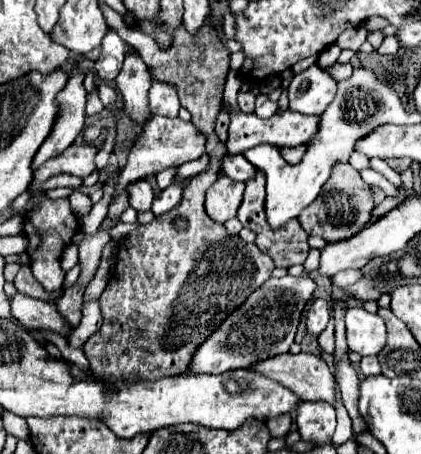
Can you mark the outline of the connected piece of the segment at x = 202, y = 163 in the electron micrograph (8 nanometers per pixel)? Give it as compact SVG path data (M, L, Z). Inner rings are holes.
M204 154L204 156L200 156L198 160L192 160L192 162L184 164L184 166L180 166L176 178L184 178L184 176L188 176L188 174L194 174L194 172L202 172L202 170L206 170L206 168L208 168L208 160L210 160L208 154Z

